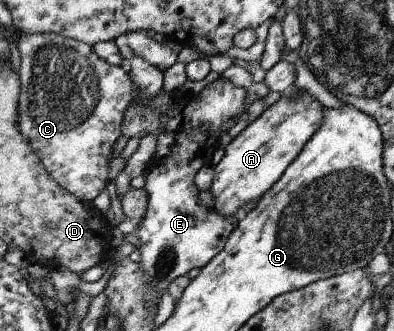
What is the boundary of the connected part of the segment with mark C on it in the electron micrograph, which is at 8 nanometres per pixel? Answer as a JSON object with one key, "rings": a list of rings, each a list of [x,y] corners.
{"rings":[[[21,33],[17,50],[20,58],[18,131],[44,165],[48,177],[81,202],[92,202],[107,184],[110,151],[120,135],[122,115],[130,107],[130,77],[124,67],[114,67],[100,59],[91,46],[53,33]]]}

